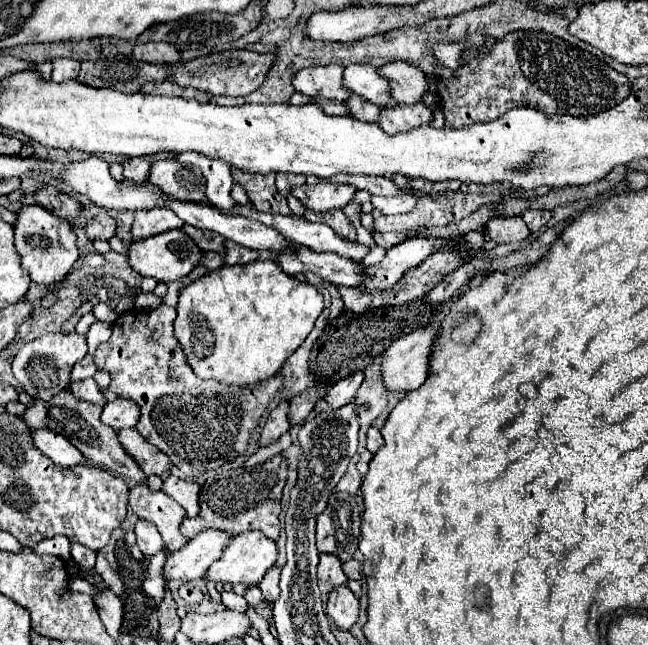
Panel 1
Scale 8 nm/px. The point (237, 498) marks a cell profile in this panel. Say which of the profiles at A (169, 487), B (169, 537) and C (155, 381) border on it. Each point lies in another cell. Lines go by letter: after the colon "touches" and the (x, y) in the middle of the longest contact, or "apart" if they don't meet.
A: touches (199, 505)
B: touches (180, 530)
C: touches (209, 478)

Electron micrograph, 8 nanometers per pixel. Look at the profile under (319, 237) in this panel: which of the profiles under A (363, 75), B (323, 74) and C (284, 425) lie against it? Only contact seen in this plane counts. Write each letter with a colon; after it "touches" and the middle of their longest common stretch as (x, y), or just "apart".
A: apart
B: apart
C: apart

